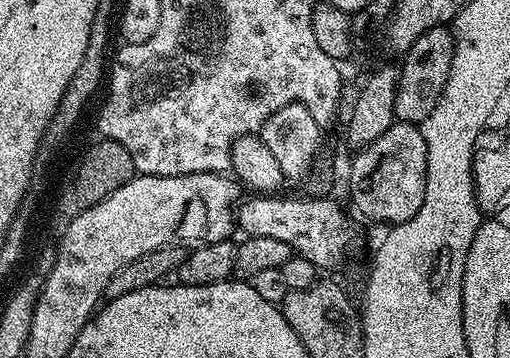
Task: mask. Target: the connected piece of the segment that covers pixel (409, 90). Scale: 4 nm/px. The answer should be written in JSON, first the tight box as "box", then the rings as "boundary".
{"box":[395,27,453,125],"boundary":[[[448,27],[432,28],[419,38],[403,54],[405,60],[399,64],[397,89],[395,90],[395,117],[402,124],[421,125],[435,110],[435,102],[439,102],[439,94],[443,94],[443,86],[447,86],[447,78],[451,74],[451,58],[453,57],[453,33]]]}

